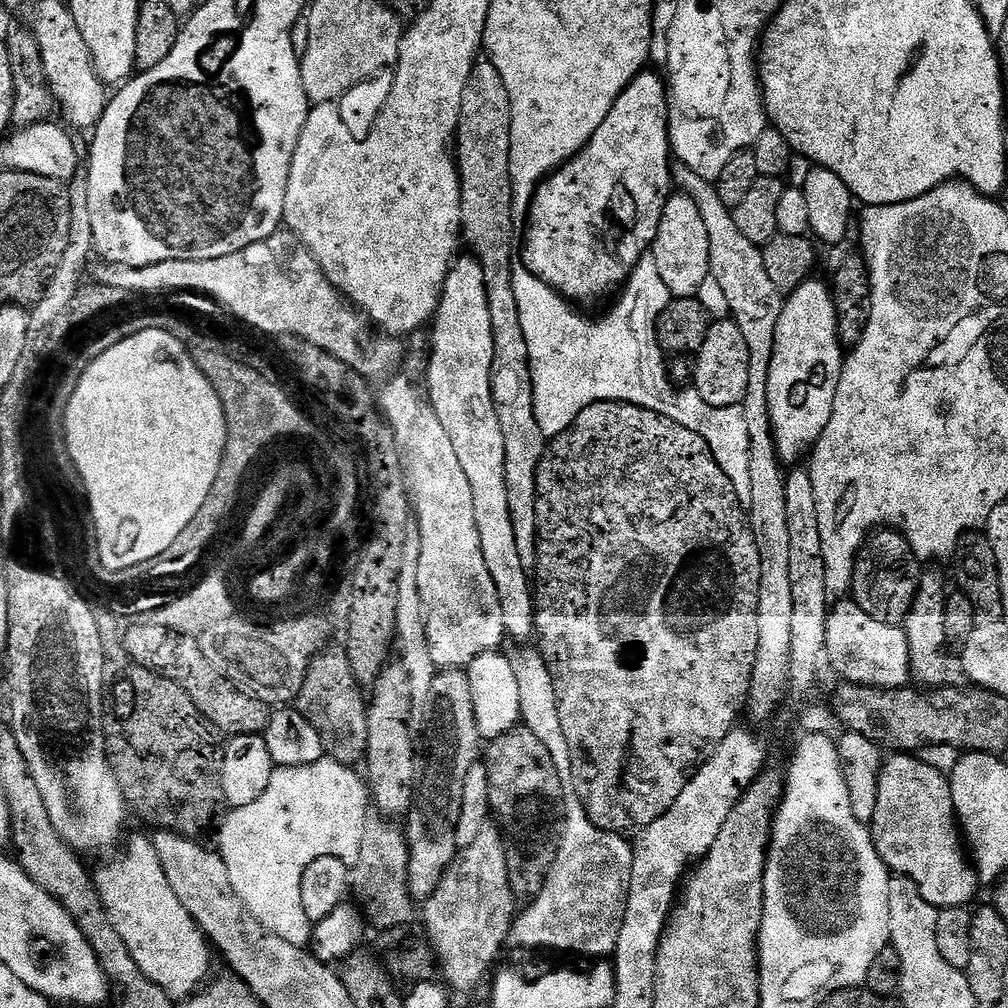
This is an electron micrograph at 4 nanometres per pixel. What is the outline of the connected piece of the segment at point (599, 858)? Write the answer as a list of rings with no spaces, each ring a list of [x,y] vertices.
[[[535,647],[511,657],[512,665],[518,678],[518,698],[520,699],[520,718],[523,727],[538,734],[538,742],[550,750],[550,758],[563,780],[562,825],[560,828],[559,850],[555,862],[547,873],[547,880],[539,895],[531,901],[531,908],[524,909],[513,919],[510,933],[511,943],[524,948],[552,948],[564,952],[572,951],[586,956],[606,958],[615,953],[622,922],[625,920],[626,904],[630,888],[630,872],[633,870],[633,845],[619,833],[602,831],[594,826],[592,819],[586,814],[576,787],[572,782],[572,763],[570,762],[570,746],[566,746],[566,734],[562,734],[562,718],[558,718],[556,691],[550,670],[543,656]]]

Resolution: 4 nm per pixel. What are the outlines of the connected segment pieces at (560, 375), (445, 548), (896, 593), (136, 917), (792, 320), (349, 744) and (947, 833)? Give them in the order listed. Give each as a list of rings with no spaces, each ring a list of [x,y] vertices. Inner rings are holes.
[[[516,258],[512,261],[512,285],[518,318],[522,320],[522,334],[526,334],[526,350],[534,386],[534,414],[538,418],[538,430],[542,430],[546,438],[561,436],[582,414],[582,410],[603,400],[637,404],[638,407],[662,414],[701,436],[714,454],[718,466],[722,466],[726,478],[730,478],[740,503],[746,506],[750,502],[750,430],[746,426],[743,407],[715,408],[696,393],[695,387],[677,390],[668,379],[666,356],[660,351],[660,344],[656,340],[656,324],[674,298],[666,282],[662,282],[658,266],[651,258],[638,262],[635,270],[628,275],[628,283],[623,285],[619,293],[620,301],[601,320],[587,320],[582,313],[575,312],[572,309],[575,307],[560,293],[530,274],[523,259]]]
[[[392,378],[387,381],[384,389],[378,392],[378,407],[384,414],[388,425],[392,427],[392,433],[396,436],[396,446],[400,449],[404,469],[404,479],[410,493],[411,503],[414,505],[414,526],[421,534],[421,557],[418,567],[418,593],[421,594],[421,602],[424,606],[426,617],[424,628],[426,630],[426,642],[429,644],[430,657],[438,670],[464,670],[469,664],[484,653],[499,649],[500,643],[506,640],[504,623],[502,622],[502,606],[498,602],[498,590],[494,590],[494,578],[490,578],[490,570],[486,570],[486,558],[482,558],[482,542],[478,542],[478,526],[474,522],[474,498],[470,494],[470,482],[466,479],[466,473],[462,471],[462,465],[458,463],[458,453],[454,445],[450,443],[450,434],[442,430],[442,422],[438,422],[438,414],[434,414],[431,403],[412,389],[408,380],[396,380]]]
[[[877,530],[860,547],[860,554],[852,571],[850,596],[858,607],[866,610],[870,618],[874,618],[874,622],[899,625],[912,609],[921,575],[921,565],[906,538],[895,530]]]
[[[147,835],[134,837],[129,842],[124,857],[114,861],[100,873],[97,871],[94,879],[102,902],[110,914],[110,922],[114,922],[118,934],[122,934],[122,942],[126,942],[126,950],[130,950],[134,962],[138,962],[138,970],[142,970],[142,974],[146,974],[150,982],[154,982],[177,1002],[184,1002],[195,996],[201,985],[209,979],[208,971],[212,968],[214,949],[194,918],[190,918],[186,906],[178,902],[178,894],[174,894],[170,878],[166,878],[166,870],[162,870],[158,850],[152,845],[151,839]]]
[[[816,279],[805,280],[783,301],[778,330],[774,334],[774,350],[770,358],[768,417],[772,423],[772,441],[776,444],[776,454],[788,466],[803,461],[811,453],[812,445],[822,434],[822,430],[826,430],[826,422],[830,422],[836,405],[840,370],[844,367],[845,353],[842,351],[840,335],[836,329],[838,317],[832,301],[832,289],[825,281],[823,284]]]
[[[321,651],[308,665],[308,674],[294,707],[318,730],[325,753],[339,764],[356,766],[365,759],[368,750],[369,701],[352,674],[352,667],[343,651]]]
[[[912,754],[889,755],[881,766],[878,778],[878,806],[874,806],[870,831],[878,854],[889,873],[905,876],[910,882],[914,882],[918,894],[922,894],[922,898],[926,898],[930,906],[939,910],[971,905],[971,900],[976,896],[976,888],[978,889],[978,877],[962,843],[962,833],[954,810],[952,785],[945,773],[934,770]]]

